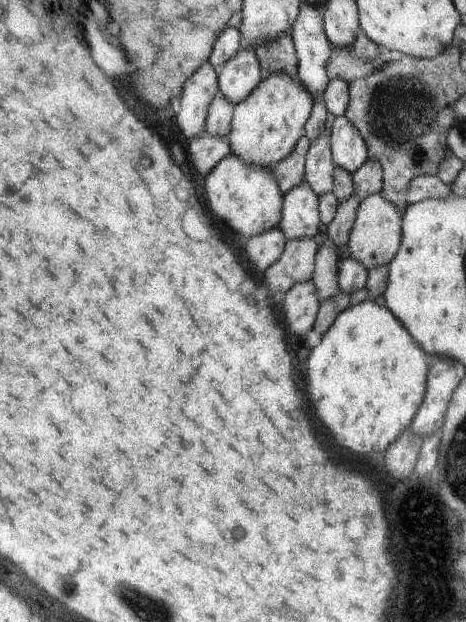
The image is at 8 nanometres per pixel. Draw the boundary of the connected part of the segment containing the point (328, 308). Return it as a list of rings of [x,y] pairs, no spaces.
[[[342,291],[337,296],[320,302],[314,327],[312,326],[312,329],[307,335],[306,341],[308,343],[306,343],[306,347],[310,349],[316,339],[322,339],[323,335],[328,331],[328,328],[336,321],[338,315],[348,307],[350,307],[350,295]]]

